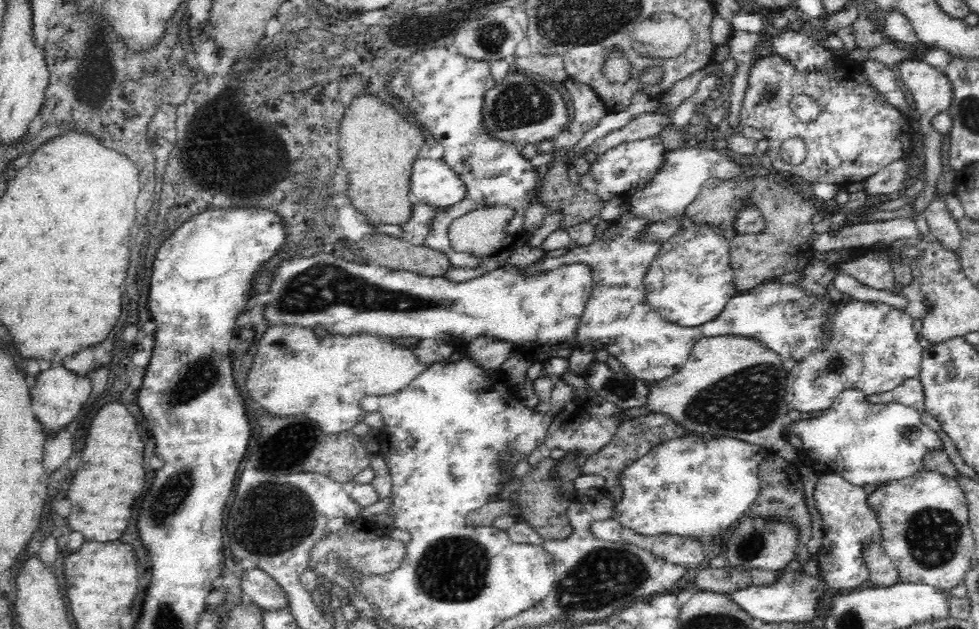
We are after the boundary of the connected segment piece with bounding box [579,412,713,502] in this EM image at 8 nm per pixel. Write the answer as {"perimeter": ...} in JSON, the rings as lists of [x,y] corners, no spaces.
{"perimeter":[[[649,412],[622,423],[620,428],[616,430],[612,442],[610,442],[608,446],[604,446],[598,454],[594,454],[594,456],[590,456],[590,458],[583,460],[579,470],[582,475],[601,476],[605,480],[603,484],[604,492],[606,492],[605,496],[612,499],[614,502],[620,502],[620,500],[624,498],[624,489],[622,488],[622,483],[620,483],[620,474],[622,474],[626,468],[632,466],[632,462],[636,462],[636,460],[642,458],[642,456],[646,456],[648,452],[652,452],[652,450],[659,447],[660,444],[670,442],[670,440],[680,439],[682,436],[688,435],[695,436],[700,442],[708,442],[710,438],[713,438],[712,435],[682,427],[682,425],[676,423],[676,420],[670,415]]]}

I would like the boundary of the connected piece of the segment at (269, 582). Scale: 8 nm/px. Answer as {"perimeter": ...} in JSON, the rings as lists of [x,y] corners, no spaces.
{"perimeter":[[[257,567],[247,571],[240,586],[241,599],[252,599],[265,612],[288,611],[290,609],[286,591],[267,572]]]}

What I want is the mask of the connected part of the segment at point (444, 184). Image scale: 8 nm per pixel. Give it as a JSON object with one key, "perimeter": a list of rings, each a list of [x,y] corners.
{"perimeter":[[[420,156],[412,164],[411,203],[427,204],[435,210],[448,208],[464,200],[466,183],[460,179],[444,159]]]}

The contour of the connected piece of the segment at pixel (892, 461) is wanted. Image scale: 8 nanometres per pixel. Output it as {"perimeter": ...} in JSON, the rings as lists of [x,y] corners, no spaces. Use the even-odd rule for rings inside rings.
{"perimeter":[[[858,388],[845,389],[827,408],[828,412],[815,418],[793,420],[790,424],[790,434],[798,436],[803,446],[800,448],[800,460],[808,458],[816,475],[834,473],[846,482],[862,488],[866,484],[888,484],[914,476],[924,470],[924,458],[934,451],[944,451],[943,437],[939,432],[928,428],[921,420],[921,414],[904,404],[880,404],[876,399],[867,396]]]}

